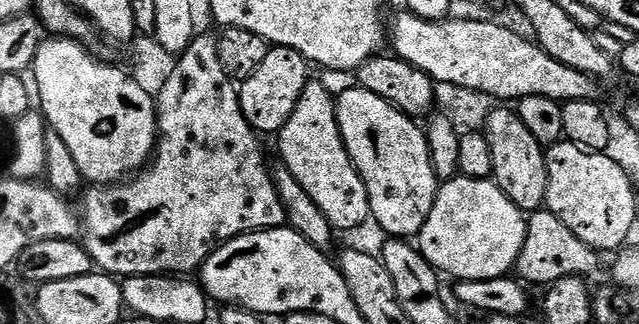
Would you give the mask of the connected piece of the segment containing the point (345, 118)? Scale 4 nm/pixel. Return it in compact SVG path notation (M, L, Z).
M357 85L338 95L336 106L342 140L368 189L373 222L378 222L387 236L413 240L428 221L440 186L432 169L425 130L417 127L411 116Z

